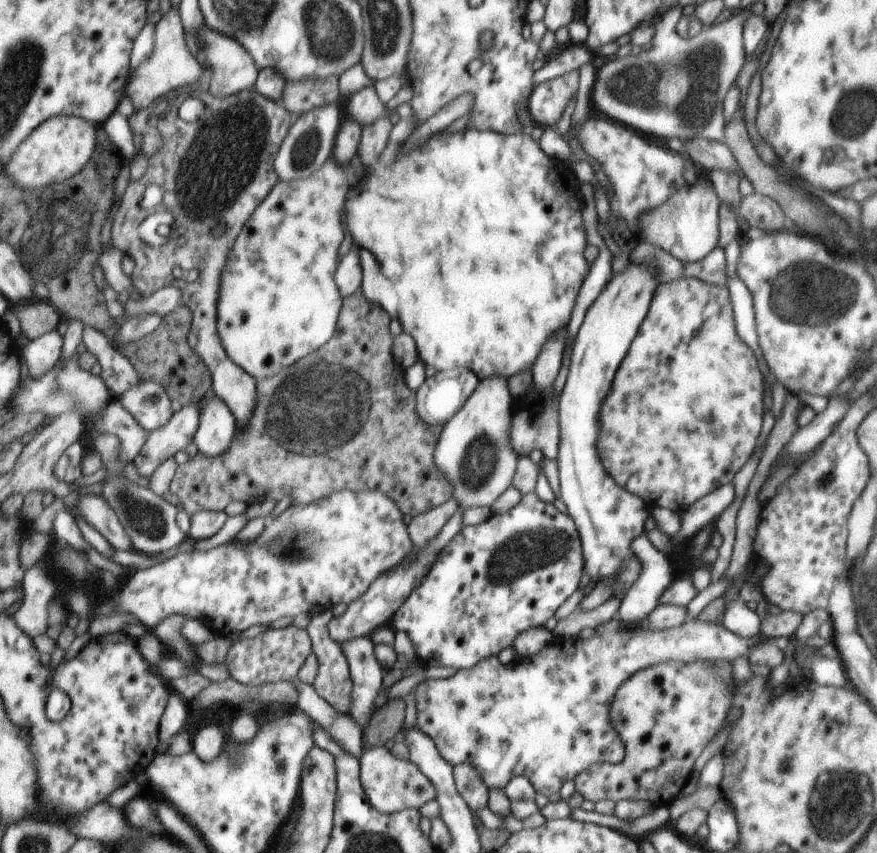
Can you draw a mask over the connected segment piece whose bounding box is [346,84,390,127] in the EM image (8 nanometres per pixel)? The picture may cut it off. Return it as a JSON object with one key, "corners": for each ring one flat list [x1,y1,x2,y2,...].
{"corners":[[374,84,352,94,349,97,346,109,348,118,353,118,357,124,361,124,361,127,373,124,379,118,385,118,390,112,379,100,374,90]]}

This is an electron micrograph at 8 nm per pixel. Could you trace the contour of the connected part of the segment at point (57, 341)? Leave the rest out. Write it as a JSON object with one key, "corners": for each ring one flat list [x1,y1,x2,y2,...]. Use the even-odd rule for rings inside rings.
{"corners":[[56,330,30,339,20,352,25,359,28,374,35,380,43,378,49,370,55,368,57,362,60,362,63,347,64,338]]}

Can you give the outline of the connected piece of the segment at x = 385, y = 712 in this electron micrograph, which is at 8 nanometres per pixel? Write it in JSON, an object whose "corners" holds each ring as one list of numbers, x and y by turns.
{"corners":[[402,698,389,700,371,714,367,726,360,734,360,749,383,746,389,738,393,738,397,732,403,729,403,715,405,702]]}

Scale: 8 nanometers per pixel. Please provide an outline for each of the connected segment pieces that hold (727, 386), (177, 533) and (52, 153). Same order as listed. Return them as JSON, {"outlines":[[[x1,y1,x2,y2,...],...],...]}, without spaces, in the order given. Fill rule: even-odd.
{"outlines":[[[697,278,658,284,646,318,622,360,619,376,615,376,607,408,603,408,603,440,599,440,603,464,623,488,643,496,647,504,679,513,722,484,731,483,737,470,747,462,761,432,761,400,761,374,753,352,735,332,727,288,705,284]],[[101,432,98,436,90,436,90,438,92,442,87,441,86,444,89,449,101,454,106,470,101,487,103,498,117,512,123,528,127,530,127,534,133,542,134,552,141,550,145,554,163,554,163,552,169,552,169,550,177,548,179,544,183,544,188,538,188,533,183,532,177,524,180,509,171,502,167,502,163,495,154,494,148,487,138,486,123,476,123,468,129,462,119,460,121,440,117,435,107,435,107,432]],[[61,115,47,119,15,150,7,166,3,165,3,171,7,172,15,186,29,190,61,184,81,172,93,158,95,148,98,147,98,127,97,123,79,116]]]}

